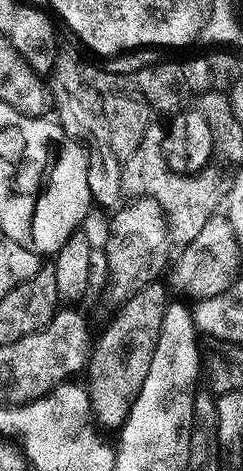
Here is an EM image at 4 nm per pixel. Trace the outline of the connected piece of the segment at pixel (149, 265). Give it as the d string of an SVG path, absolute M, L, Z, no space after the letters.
M136 198L126 204L112 213L116 214L107 226L107 242L104 241L101 246L108 258L105 297L112 308L124 306L133 296L137 296L137 292L141 292L141 288L145 288L145 284L160 281L169 266L167 253L173 250L167 236L167 222L152 198Z

